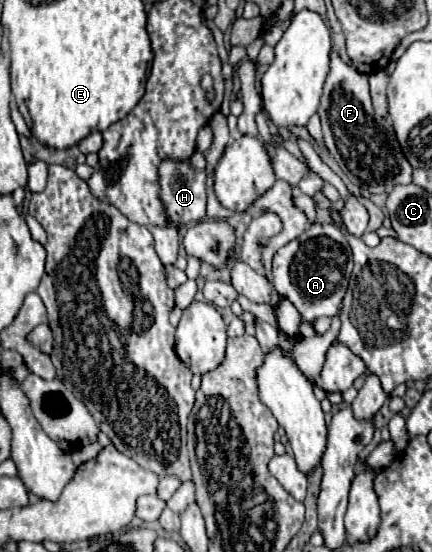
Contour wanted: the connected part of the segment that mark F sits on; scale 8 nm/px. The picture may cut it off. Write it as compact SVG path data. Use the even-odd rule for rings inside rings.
M337 52L331 54L331 72L325 80L321 106L319 106L323 140L329 148L335 162L347 174L353 186L363 192L391 192L397 184L411 182L411 164L401 152L401 146L395 138L393 126L385 118L375 118L367 76L357 72L353 66L347 66Z

